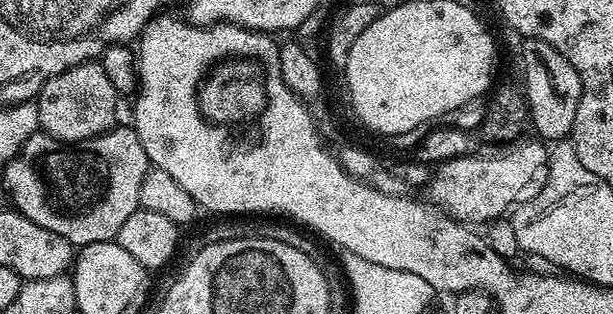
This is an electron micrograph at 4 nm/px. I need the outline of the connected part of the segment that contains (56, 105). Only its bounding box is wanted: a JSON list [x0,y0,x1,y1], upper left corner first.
[37,60,117,141]

